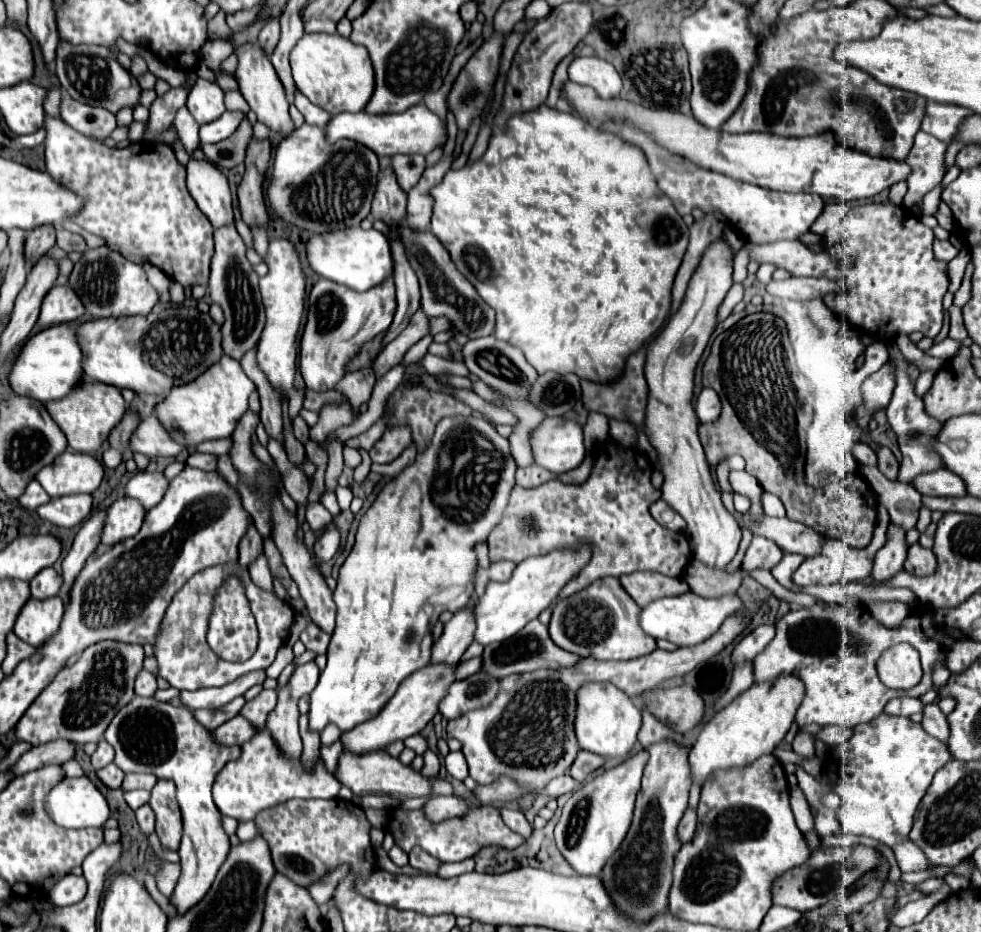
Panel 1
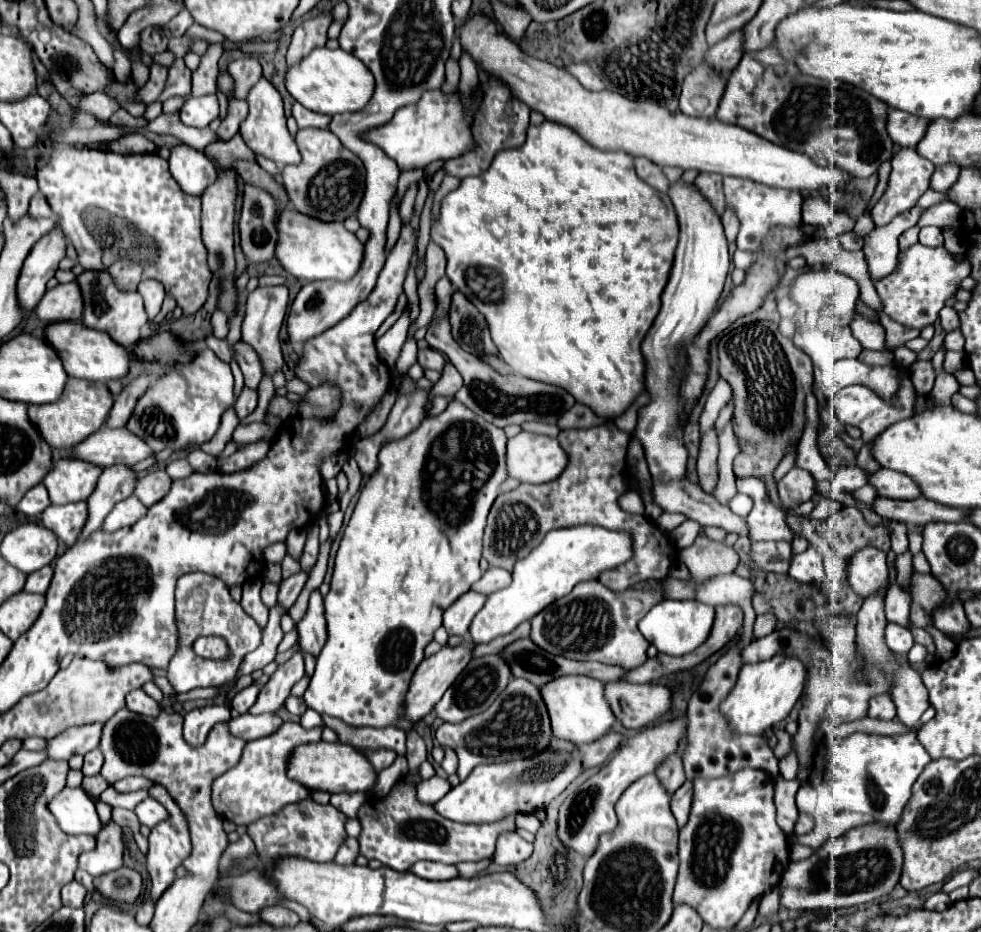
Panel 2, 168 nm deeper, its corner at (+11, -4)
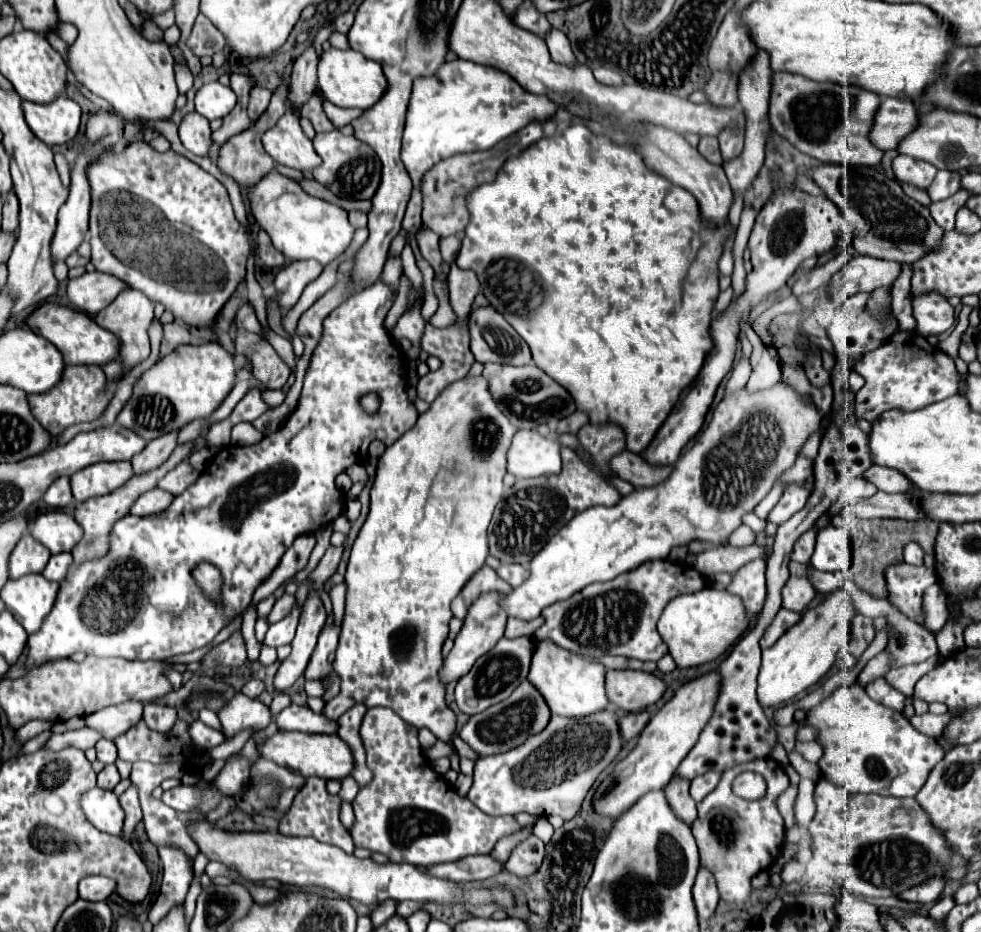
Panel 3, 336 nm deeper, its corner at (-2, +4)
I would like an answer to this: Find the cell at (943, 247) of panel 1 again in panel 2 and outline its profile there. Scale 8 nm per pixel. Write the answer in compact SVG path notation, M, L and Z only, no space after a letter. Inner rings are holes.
M925 226L925 228L921 228L919 242L923 246L929 246L929 248L943 246L943 232L941 232L941 228L937 228L937 226Z

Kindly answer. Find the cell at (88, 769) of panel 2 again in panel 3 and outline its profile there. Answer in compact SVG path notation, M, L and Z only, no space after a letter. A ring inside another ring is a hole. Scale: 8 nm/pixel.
M100 740L96 744L96 752L98 752L98 760L102 760L104 764L114 764L114 760L118 758L116 744L112 740Z

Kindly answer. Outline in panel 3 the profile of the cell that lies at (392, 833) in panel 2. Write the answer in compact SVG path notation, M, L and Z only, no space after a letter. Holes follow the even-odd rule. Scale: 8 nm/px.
M370 708L370 710L366 712L366 716L362 718L360 736L362 736L366 754L368 754L368 768L372 771L373 776L372 780L370 780L366 786L360 788L360 792L356 794L356 798L354 798L354 802L352 802L352 806L354 806L354 816L356 816L356 818L354 818L354 824L352 824L352 828L350 828L350 834L352 834L354 846L366 848L366 850L370 850L370 852L380 852L380 854L388 856L390 862L408 862L408 864L412 864L412 866L416 866L416 868L428 868L428 866L432 866L432 864L454 862L454 860L466 858L466 856L470 856L470 854L490 854L492 848L494 848L494 844L496 844L502 836L508 836L510 832L516 832L516 830L520 828L520 824L518 824L512 816L498 816L498 818L488 816L488 814L484 814L482 810L478 810L468 798L458 796L458 794L454 792L452 784L448 784L448 780L446 780L442 774L434 772L430 760L424 756L424 752L422 752L422 748L420 748L420 744L418 744L418 728L406 724L406 722L404 722L398 714L394 714L390 708Z

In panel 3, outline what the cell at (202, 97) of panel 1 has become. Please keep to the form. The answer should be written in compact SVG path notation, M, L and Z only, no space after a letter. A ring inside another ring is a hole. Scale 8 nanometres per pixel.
M208 82L196 92L196 112L206 116L208 120L224 118L236 106L236 96L230 86L222 86L220 82Z

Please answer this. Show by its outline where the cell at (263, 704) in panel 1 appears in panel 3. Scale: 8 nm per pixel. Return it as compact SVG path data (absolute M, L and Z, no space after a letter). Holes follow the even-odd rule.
M248 680L244 686L242 686L242 694L250 696L250 698L258 698L264 690L264 682L262 680Z

